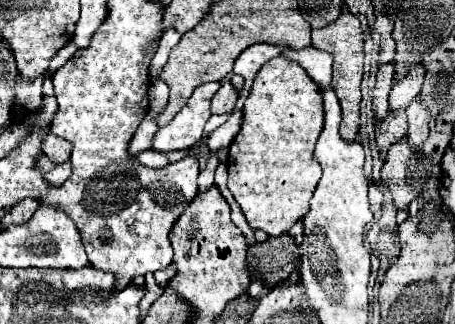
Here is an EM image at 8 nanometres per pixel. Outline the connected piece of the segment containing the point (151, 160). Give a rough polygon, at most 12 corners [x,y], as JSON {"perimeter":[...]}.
{"perimeter":[[142,151],[136,159],[144,167],[166,167],[164,153]]}

